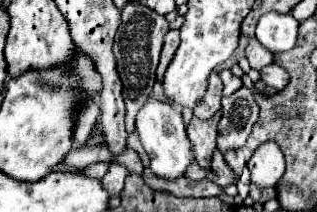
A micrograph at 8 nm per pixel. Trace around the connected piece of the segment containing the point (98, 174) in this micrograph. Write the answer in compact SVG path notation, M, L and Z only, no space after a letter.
M99 162L99 164L93 164L93 166L85 168L85 170L81 170L81 174L87 176L87 178L97 178L97 180L101 180L103 174L107 172L107 168L109 168L107 162Z

